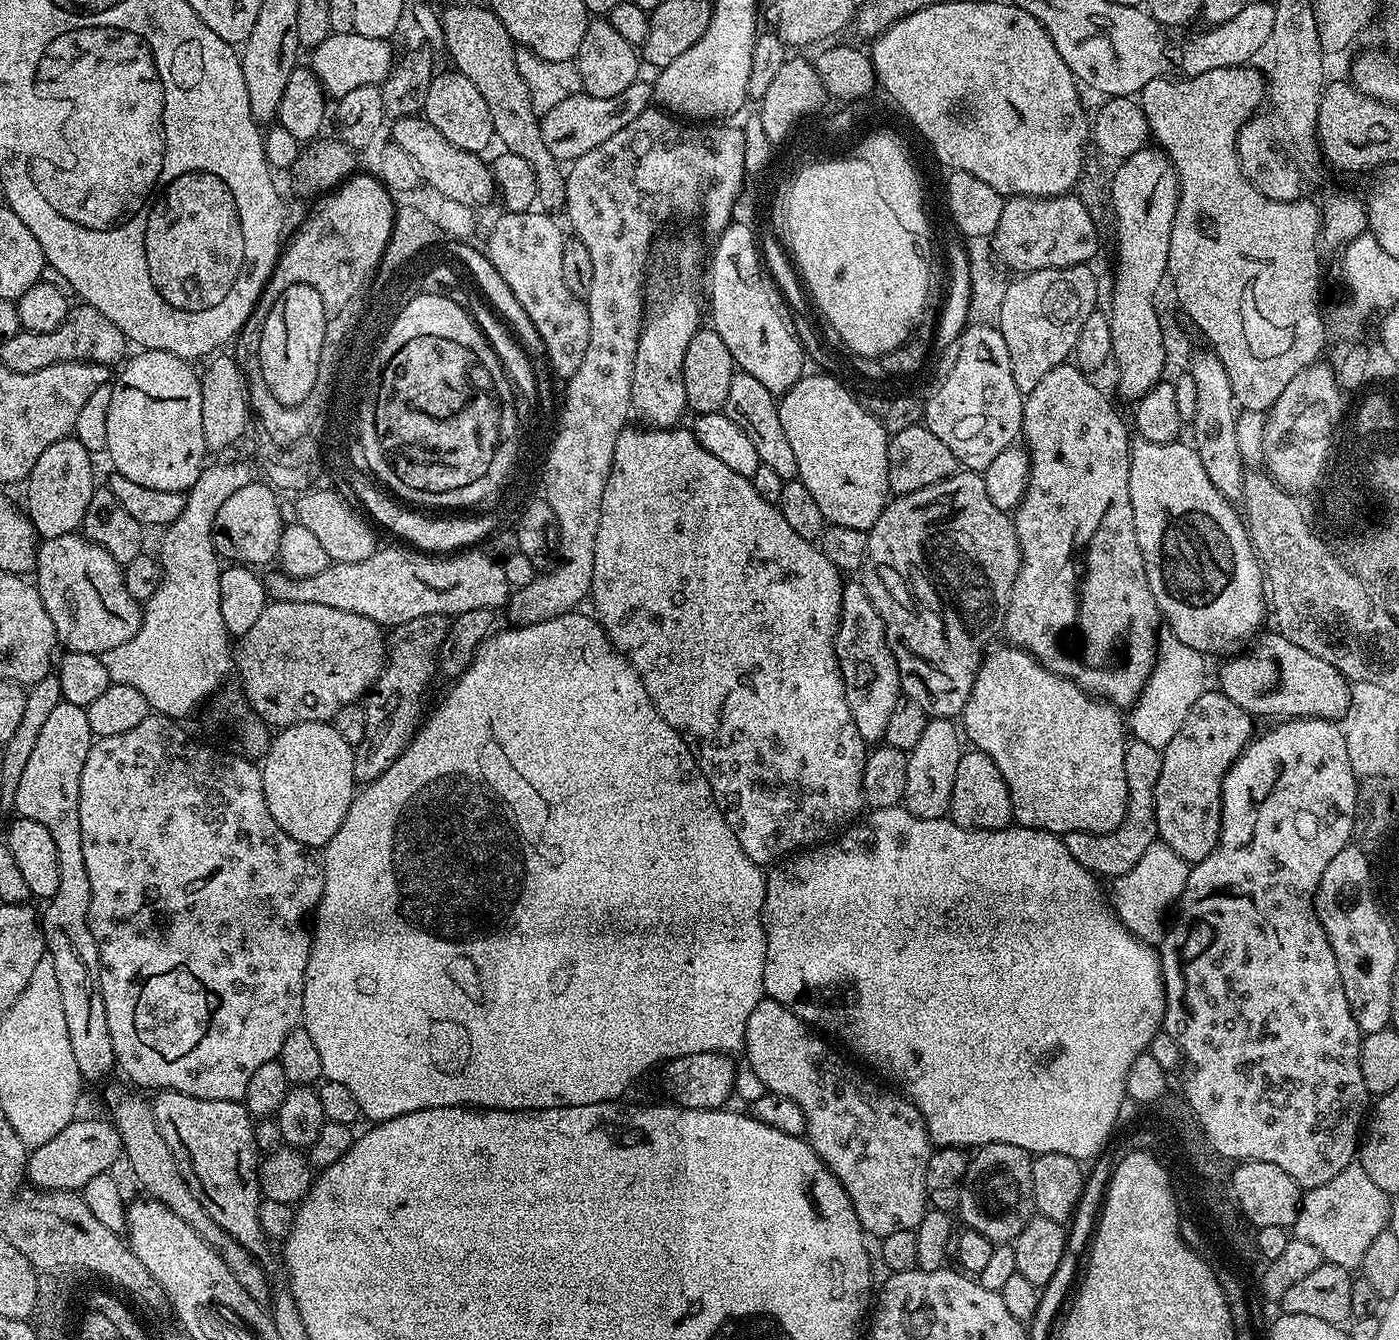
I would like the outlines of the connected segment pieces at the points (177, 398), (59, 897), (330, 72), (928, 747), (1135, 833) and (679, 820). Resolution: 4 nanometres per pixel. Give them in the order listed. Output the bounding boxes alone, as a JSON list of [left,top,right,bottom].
[[106,350,206,493],[15,702,117,1081],[310,32,394,98],[902,719,962,818],[1062,739,1162,878],[302,614,766,1122]]

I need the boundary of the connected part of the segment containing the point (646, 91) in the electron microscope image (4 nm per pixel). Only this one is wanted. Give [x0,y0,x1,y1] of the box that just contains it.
[540,82,654,162]

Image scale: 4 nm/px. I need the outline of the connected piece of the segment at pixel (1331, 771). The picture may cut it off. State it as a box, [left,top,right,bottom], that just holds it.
[1158,716,1370,1190]

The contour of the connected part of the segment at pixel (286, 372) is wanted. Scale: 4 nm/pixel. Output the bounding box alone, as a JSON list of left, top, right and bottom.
[260,284,326,404]

